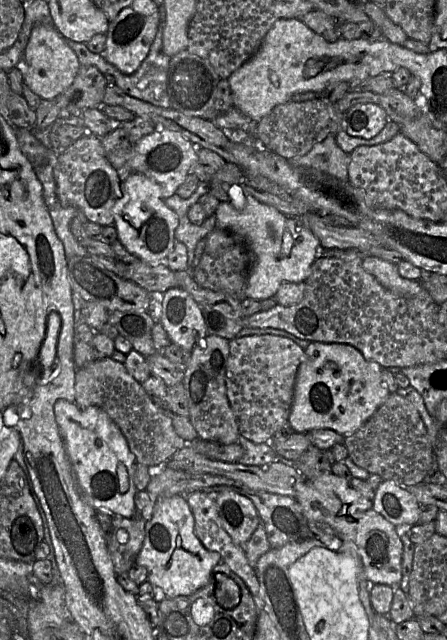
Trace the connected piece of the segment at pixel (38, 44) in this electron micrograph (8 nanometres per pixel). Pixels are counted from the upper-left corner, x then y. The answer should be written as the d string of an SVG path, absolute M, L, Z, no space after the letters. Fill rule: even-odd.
M36 25L28 41L24 59L16 66L24 76L25 84L42 100L55 99L71 86L78 75L81 65L75 52L68 45L67 40L52 25Z

